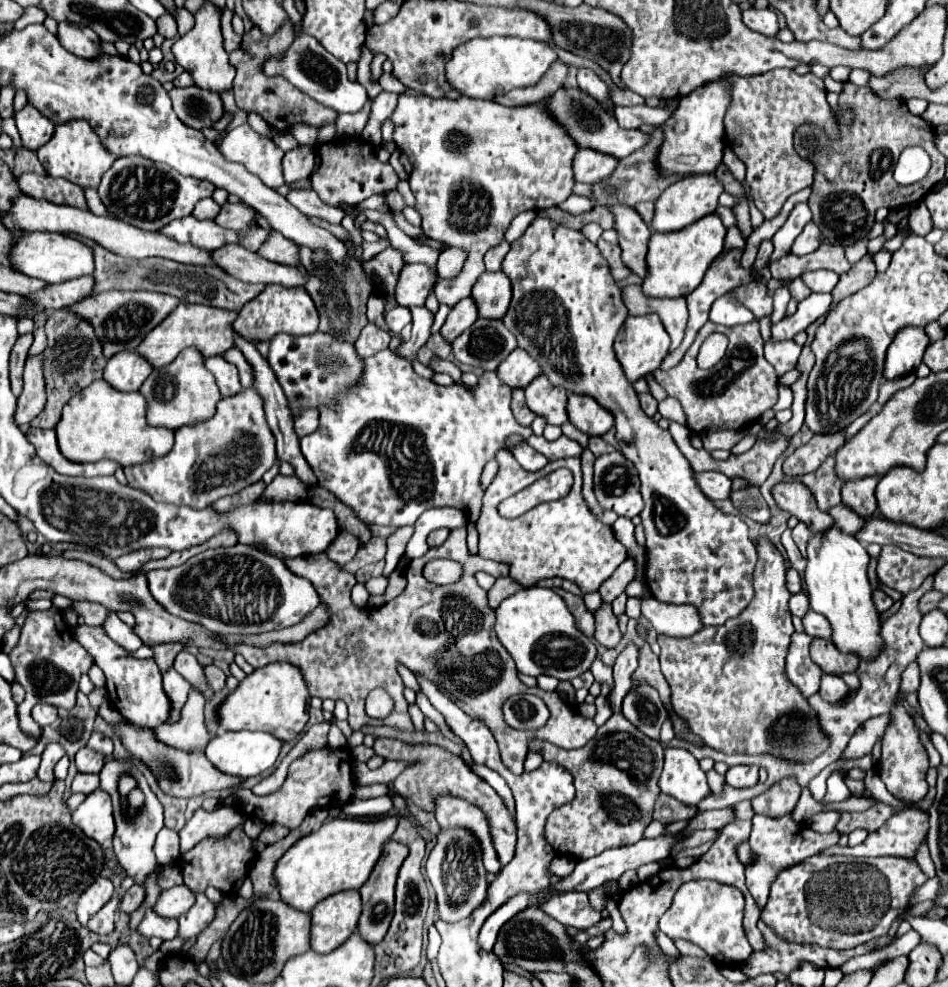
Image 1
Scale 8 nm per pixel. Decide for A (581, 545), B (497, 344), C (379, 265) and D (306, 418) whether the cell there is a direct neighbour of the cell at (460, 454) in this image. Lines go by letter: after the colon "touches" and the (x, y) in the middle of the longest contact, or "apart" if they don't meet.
A: touches (519, 463)
B: touches (487, 370)
C: apart
D: touches (317, 426)

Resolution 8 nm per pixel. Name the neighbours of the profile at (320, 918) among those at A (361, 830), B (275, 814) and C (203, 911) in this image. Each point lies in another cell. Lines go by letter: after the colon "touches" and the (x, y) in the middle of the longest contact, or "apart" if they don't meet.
A: touches (332, 896)
B: apart
C: apart

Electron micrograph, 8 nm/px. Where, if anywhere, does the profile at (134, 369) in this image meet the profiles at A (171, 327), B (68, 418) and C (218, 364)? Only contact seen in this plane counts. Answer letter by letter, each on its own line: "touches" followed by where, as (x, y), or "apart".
A: touches (146, 359)
B: touches (118, 389)
C: apart

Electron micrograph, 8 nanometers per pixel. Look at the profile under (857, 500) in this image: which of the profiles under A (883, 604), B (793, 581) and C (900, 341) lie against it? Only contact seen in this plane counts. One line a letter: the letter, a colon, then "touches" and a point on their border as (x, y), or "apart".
A: apart
B: apart
C: apart

